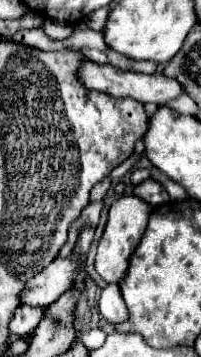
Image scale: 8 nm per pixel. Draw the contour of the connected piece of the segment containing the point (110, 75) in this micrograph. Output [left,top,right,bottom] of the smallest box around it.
[77,60,183,104]

